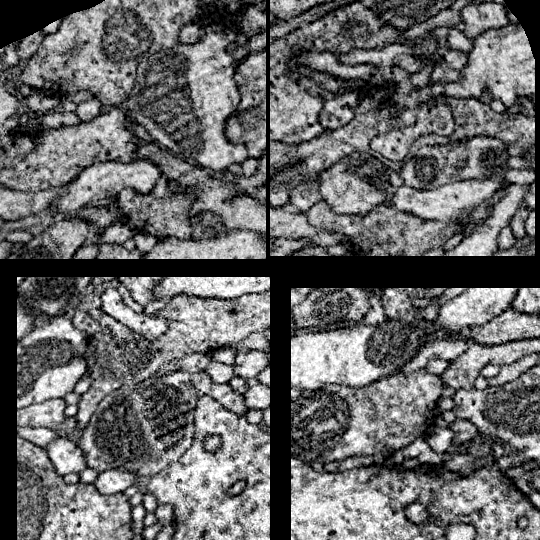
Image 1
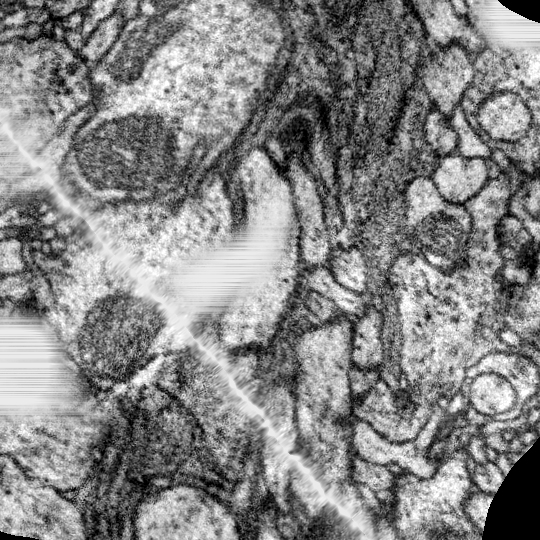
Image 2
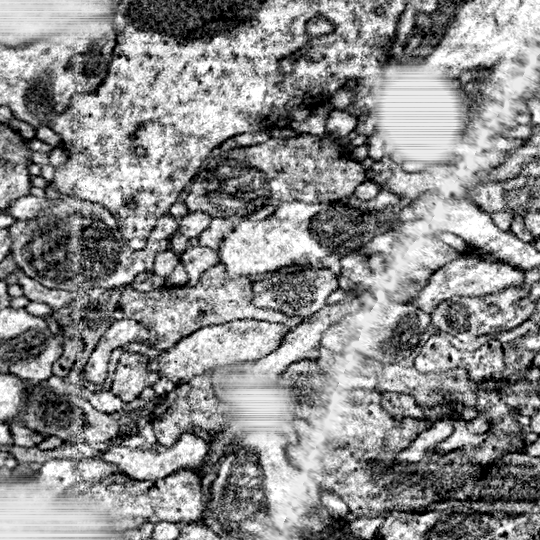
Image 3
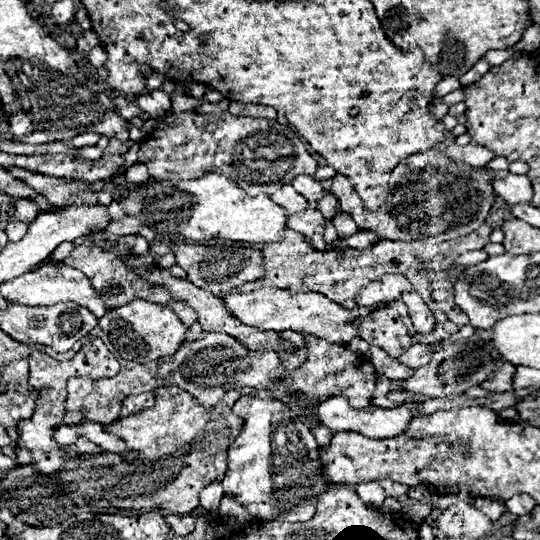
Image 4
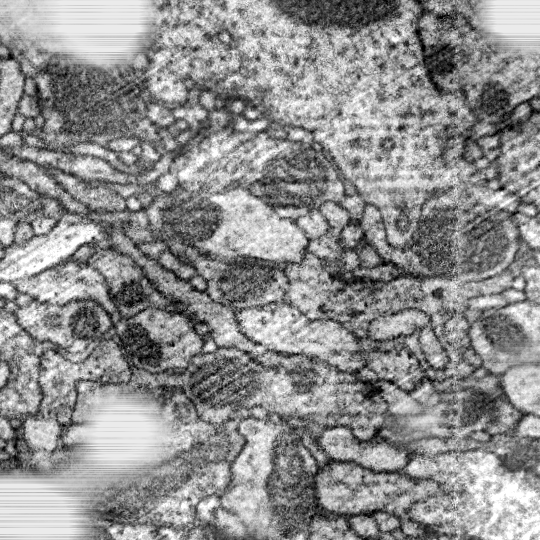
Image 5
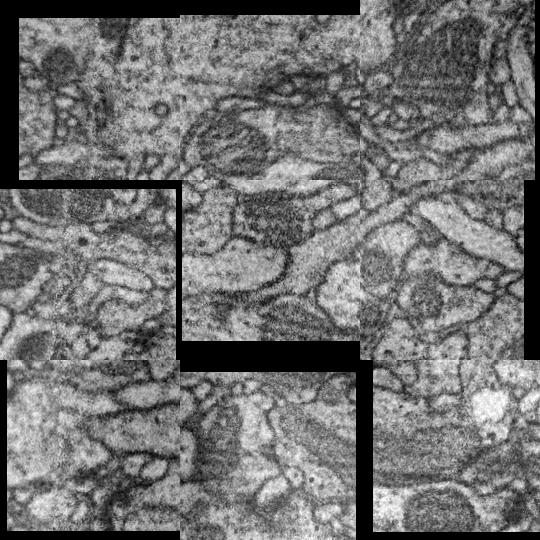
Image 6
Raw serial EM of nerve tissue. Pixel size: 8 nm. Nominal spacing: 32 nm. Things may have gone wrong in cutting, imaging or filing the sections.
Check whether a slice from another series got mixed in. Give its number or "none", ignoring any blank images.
2

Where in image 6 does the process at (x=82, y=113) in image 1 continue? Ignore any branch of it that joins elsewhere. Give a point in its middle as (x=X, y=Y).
(x=152, y=472)

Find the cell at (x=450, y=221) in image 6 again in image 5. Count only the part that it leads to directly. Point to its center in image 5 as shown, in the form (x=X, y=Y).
(x=71, y=232)

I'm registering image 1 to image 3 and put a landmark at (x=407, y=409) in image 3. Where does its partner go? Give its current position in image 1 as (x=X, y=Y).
(x=342, y=106)

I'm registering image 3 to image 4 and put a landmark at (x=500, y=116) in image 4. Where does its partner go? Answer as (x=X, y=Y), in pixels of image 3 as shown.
(x=0, y=173)

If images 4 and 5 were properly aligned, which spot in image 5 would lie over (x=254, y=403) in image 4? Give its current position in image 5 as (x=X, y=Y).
(x=261, y=423)

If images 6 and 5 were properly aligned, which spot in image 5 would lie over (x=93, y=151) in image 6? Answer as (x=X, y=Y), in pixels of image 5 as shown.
(x=456, y=192)

